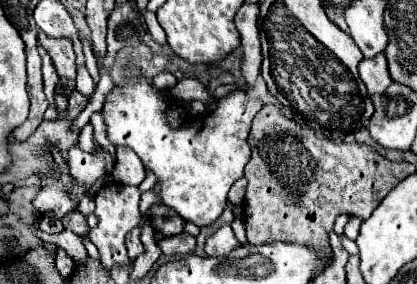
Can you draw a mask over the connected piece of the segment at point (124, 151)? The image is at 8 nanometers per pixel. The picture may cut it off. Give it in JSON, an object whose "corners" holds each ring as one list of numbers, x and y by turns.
{"corners":[[117,147,117,163,113,169,115,181,123,183,141,183,145,179,145,167,141,159,127,147]]}

